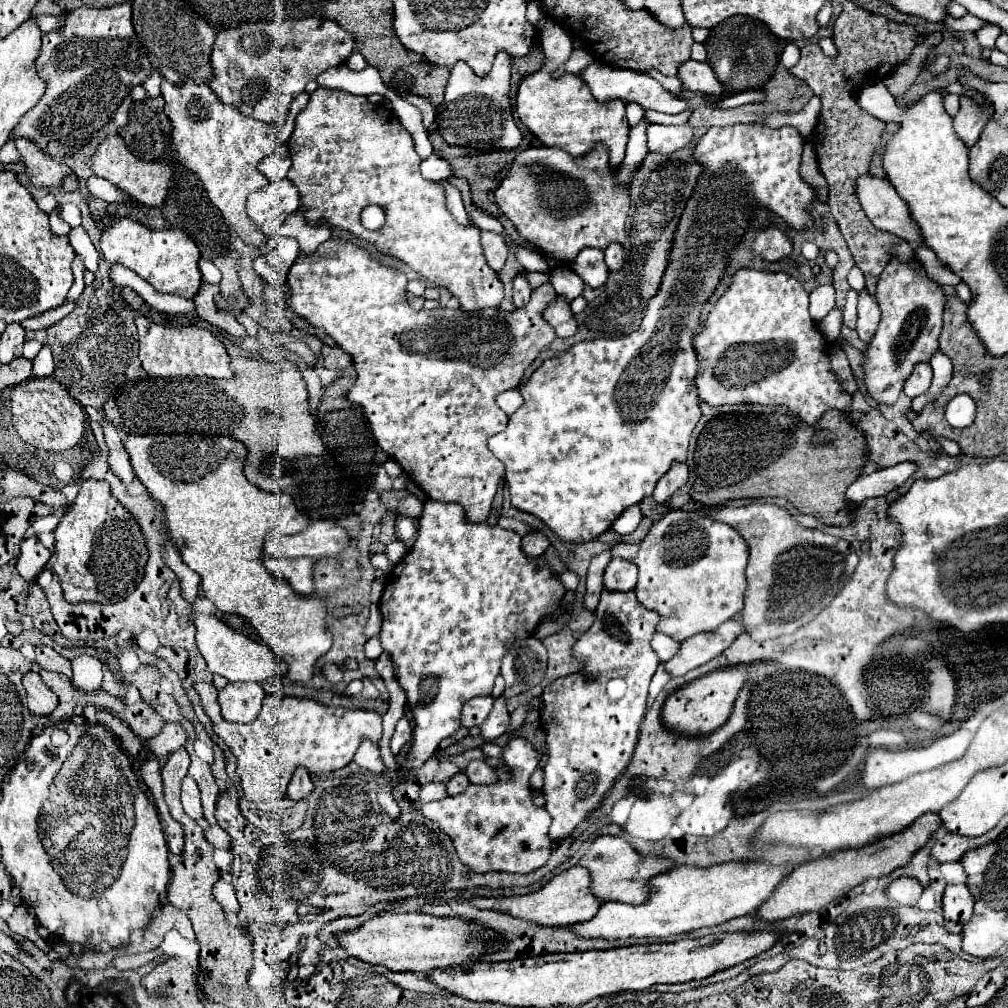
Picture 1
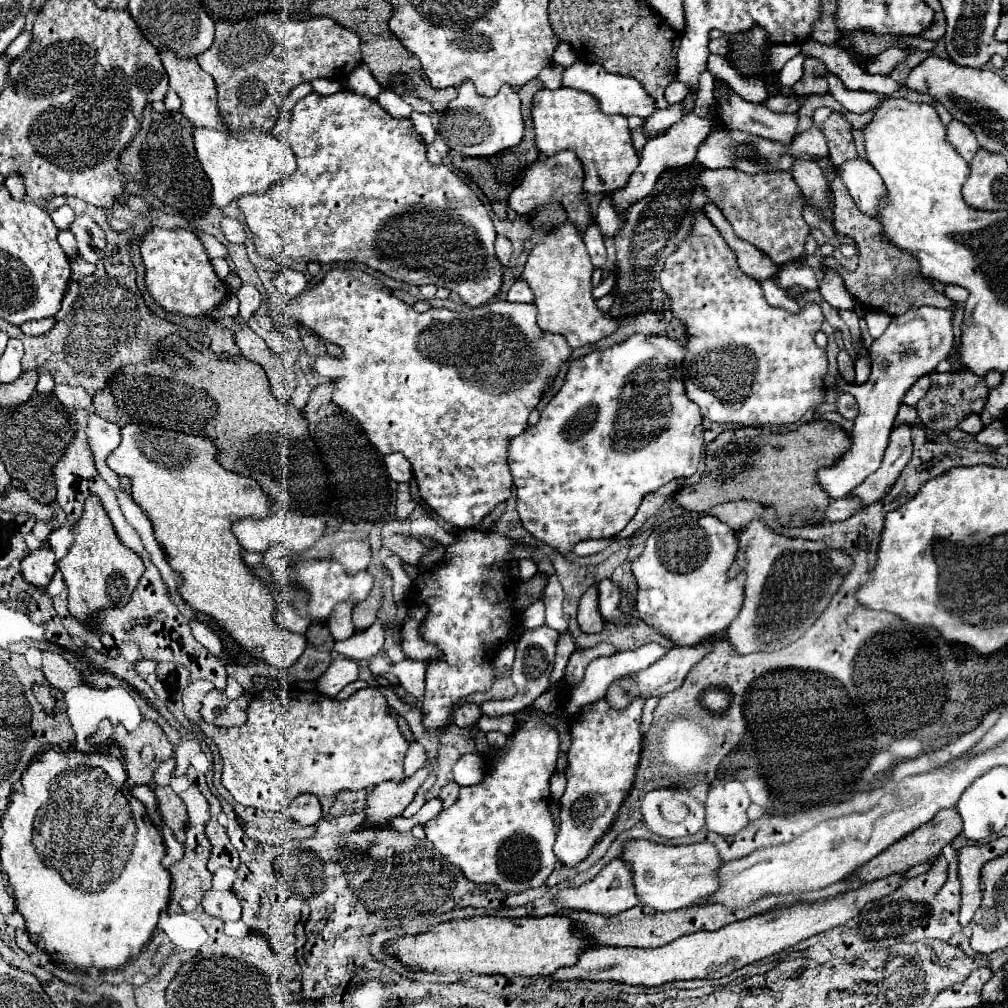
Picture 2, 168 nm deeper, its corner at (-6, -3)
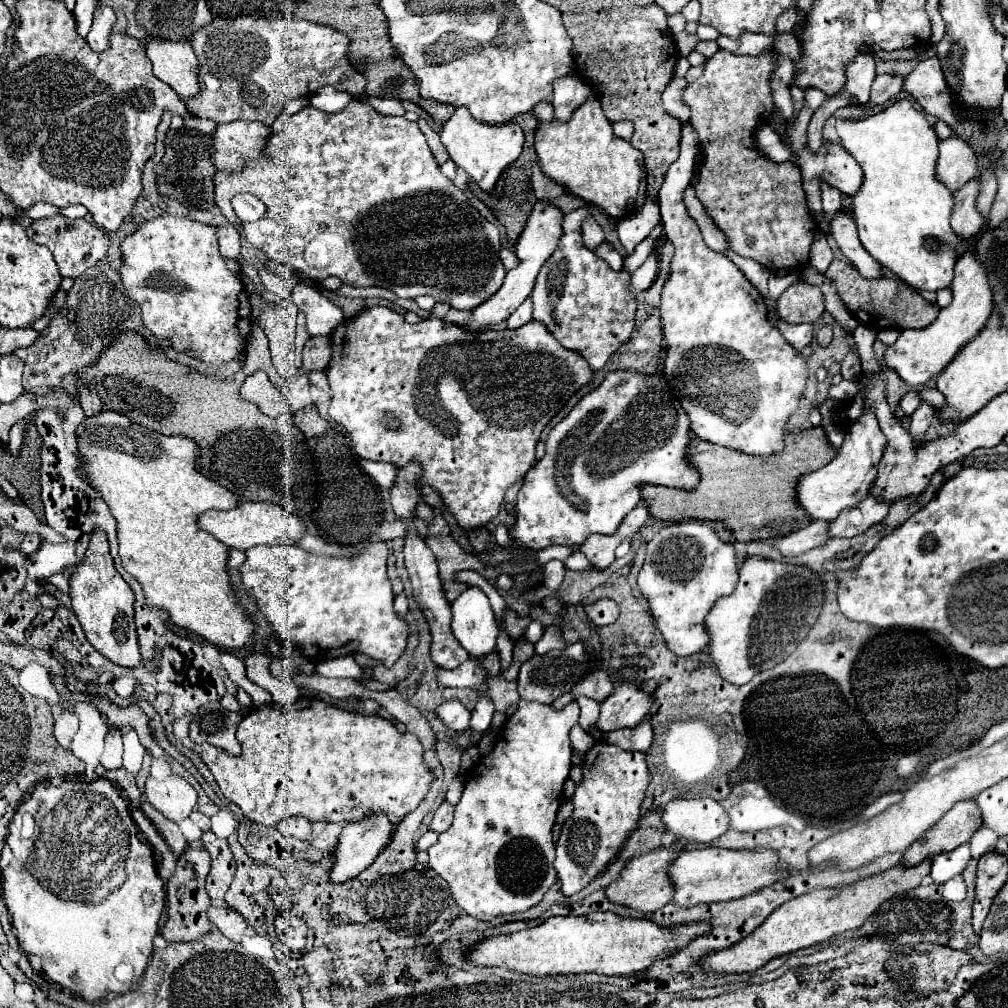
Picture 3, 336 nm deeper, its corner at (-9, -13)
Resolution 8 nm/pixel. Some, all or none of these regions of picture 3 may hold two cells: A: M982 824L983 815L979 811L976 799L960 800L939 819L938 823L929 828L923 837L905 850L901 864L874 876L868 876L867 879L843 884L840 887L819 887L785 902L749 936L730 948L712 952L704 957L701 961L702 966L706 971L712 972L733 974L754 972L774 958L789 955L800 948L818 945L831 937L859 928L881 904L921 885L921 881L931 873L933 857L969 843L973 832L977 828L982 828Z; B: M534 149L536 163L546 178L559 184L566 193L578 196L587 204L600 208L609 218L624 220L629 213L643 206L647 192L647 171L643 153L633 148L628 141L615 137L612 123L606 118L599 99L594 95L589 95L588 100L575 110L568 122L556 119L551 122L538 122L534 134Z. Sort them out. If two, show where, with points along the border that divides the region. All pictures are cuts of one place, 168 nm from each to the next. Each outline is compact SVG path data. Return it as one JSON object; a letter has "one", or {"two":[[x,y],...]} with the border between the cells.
{"A":{"two":[[931,859],[925,858],[913,866],[900,865]]},"B":"one"}

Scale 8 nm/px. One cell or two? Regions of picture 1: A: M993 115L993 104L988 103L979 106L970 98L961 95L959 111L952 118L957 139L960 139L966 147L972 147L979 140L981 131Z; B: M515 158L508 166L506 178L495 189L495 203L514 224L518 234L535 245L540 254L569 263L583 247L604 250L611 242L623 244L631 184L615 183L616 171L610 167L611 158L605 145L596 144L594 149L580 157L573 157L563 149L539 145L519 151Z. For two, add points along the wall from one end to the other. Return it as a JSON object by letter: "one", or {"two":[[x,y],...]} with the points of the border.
{"A":"one","B":"one"}

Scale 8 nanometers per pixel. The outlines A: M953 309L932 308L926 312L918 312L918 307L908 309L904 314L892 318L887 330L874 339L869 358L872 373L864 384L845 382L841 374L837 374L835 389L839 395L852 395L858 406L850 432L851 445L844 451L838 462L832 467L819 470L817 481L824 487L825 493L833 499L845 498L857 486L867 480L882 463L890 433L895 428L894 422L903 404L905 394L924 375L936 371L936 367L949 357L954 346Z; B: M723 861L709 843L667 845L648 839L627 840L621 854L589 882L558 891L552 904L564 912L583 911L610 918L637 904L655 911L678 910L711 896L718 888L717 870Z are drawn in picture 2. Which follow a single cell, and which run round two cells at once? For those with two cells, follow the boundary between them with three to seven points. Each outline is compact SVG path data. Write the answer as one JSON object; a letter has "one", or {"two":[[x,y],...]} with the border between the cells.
{"A":"one","B":{"two":[[617,858],[623,861],[631,871],[635,896],[639,902]]}}

